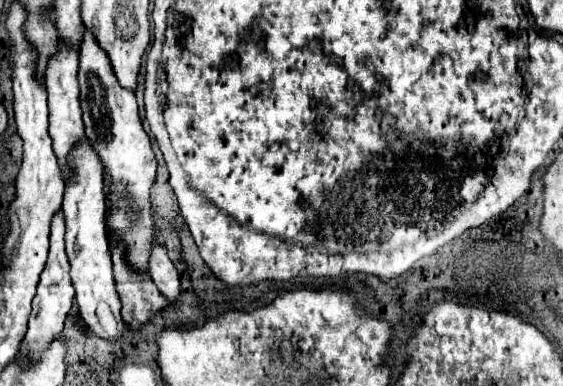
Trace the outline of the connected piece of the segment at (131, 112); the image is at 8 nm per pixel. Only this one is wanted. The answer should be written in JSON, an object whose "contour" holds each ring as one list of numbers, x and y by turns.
{"contour":[[85,29,83,43,81,43,81,57,79,57,79,87,81,87,81,109,83,109,83,123,85,135,91,139,95,151,107,173,113,179,111,187,111,203,113,211,109,215,109,225,115,229,113,235,125,239,129,245,129,259,133,267,147,269,149,247,155,243,155,223,151,217,151,203,149,203,149,189,155,181,157,161,151,151,151,143,147,133,141,127,139,107,135,95,121,87,117,81,109,55,101,49,95,35]]}

